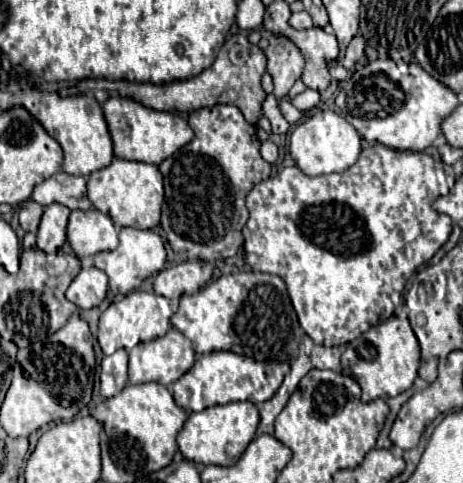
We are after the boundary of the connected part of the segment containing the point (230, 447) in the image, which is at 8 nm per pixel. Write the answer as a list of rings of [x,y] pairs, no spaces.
[[[226,403],[226,405],[214,405],[200,413],[190,413],[180,435],[178,435],[178,447],[182,455],[188,461],[204,463],[204,465],[234,465],[248,443],[256,435],[256,427],[260,423],[260,415],[254,403]]]

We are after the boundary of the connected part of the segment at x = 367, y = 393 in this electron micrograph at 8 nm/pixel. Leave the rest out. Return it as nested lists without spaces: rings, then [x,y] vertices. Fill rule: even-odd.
[[[390,317],[384,323],[368,329],[364,335],[346,345],[342,355],[342,373],[356,379],[362,389],[362,401],[374,401],[384,397],[396,397],[412,387],[420,367],[420,345],[408,323],[408,319]]]

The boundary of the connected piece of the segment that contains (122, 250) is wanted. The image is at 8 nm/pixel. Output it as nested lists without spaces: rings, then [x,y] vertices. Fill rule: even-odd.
[[[130,227],[120,231],[120,245],[116,247],[116,251],[112,253],[102,251],[94,255],[94,265],[108,275],[108,287],[116,295],[118,293],[126,295],[130,291],[140,289],[142,281],[152,273],[158,273],[164,267],[164,263],[166,263],[166,249],[160,235],[154,231],[140,231]]]

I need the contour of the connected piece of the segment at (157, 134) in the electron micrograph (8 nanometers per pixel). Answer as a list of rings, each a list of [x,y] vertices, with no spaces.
[[[112,97],[104,103],[102,109],[104,109],[104,117],[114,141],[114,155],[126,161],[142,161],[142,163],[160,165],[164,159],[168,159],[172,153],[176,153],[194,137],[194,131],[180,115],[148,109],[136,103],[134,99]]]

